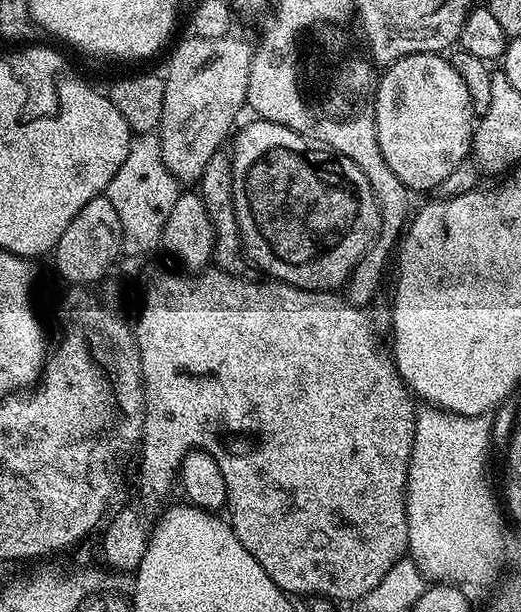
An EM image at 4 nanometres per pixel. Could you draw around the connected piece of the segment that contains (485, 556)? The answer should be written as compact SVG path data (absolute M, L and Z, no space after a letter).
M434 408L418 411L407 473L407 549L410 561L423 573L424 579L432 583L487 584L496 577L495 569L503 562L505 540L496 525L496 515L501 510L487 483L487 454L490 450L491 423L486 417L470 418Z

